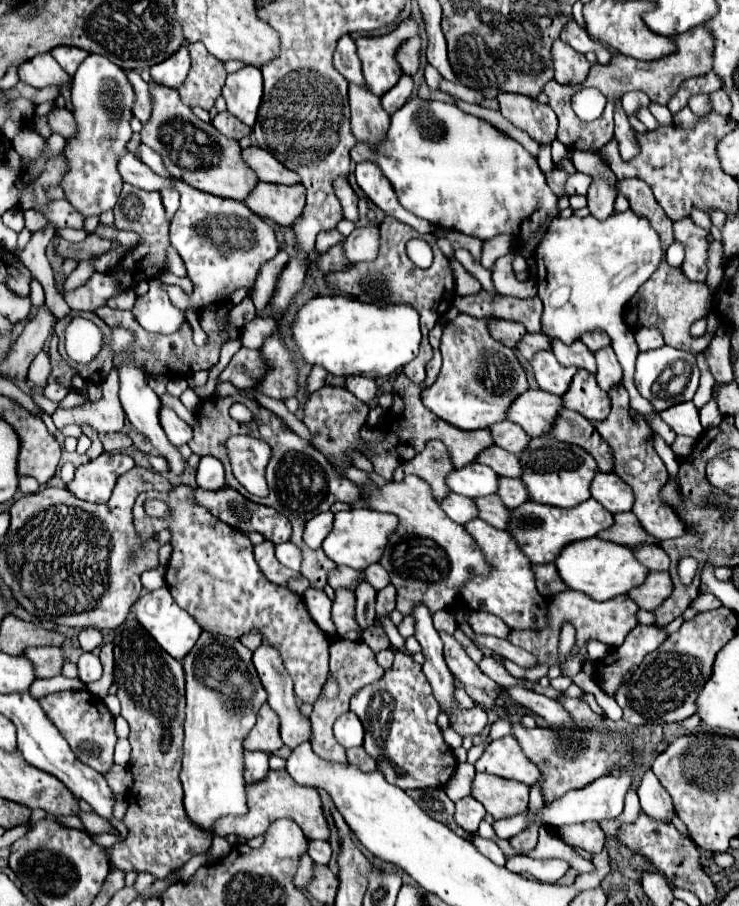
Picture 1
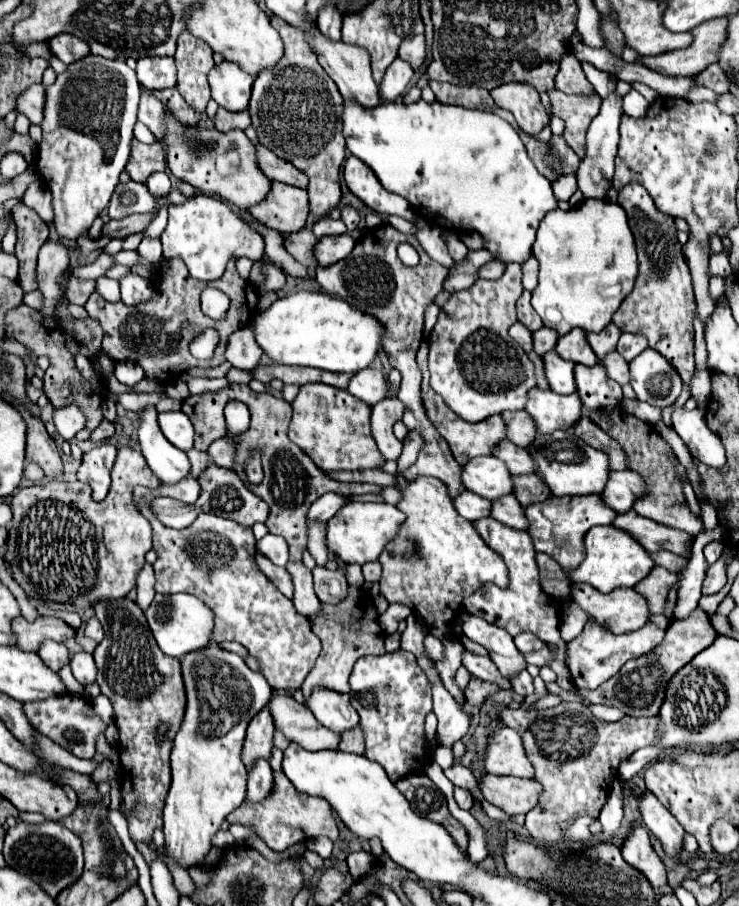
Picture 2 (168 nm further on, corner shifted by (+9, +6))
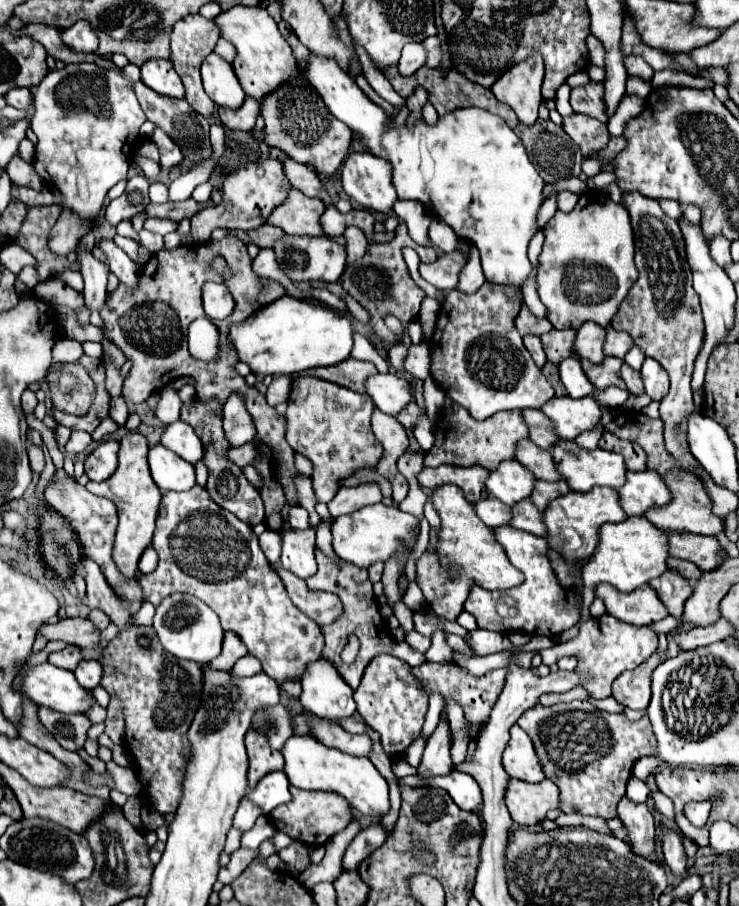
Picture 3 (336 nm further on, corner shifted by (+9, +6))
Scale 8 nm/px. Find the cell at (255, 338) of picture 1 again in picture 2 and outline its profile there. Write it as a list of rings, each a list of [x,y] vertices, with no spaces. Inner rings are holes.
[[[294,292],[256,314],[252,330],[258,346],[278,364],[312,366],[328,372],[368,368],[382,350],[384,328],[378,318],[324,292]]]

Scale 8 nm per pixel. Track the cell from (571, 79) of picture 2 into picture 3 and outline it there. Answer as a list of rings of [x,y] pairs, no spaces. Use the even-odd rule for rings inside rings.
[[[590,82],[586,86],[578,86],[578,88],[572,88],[572,94],[570,94],[570,104],[576,112],[580,114],[588,114],[596,120],[602,120],[602,122],[608,122],[608,116],[606,116],[606,104],[602,104],[602,84],[596,84],[596,82]]]

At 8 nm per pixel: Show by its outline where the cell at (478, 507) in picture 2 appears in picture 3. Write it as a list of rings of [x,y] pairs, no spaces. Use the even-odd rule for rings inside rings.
[[[486,498],[474,504],[476,514],[480,516],[480,520],[490,526],[490,528],[498,528],[498,526],[506,526],[512,520],[512,508],[502,504],[498,498]]]

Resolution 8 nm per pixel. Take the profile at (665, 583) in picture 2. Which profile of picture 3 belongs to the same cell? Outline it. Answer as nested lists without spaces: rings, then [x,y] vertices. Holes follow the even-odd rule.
[[[668,570],[662,576],[650,580],[650,586],[658,592],[660,600],[666,604],[668,612],[672,616],[682,616],[684,612],[684,602],[692,594],[692,586],[686,578],[682,578],[678,572]]]

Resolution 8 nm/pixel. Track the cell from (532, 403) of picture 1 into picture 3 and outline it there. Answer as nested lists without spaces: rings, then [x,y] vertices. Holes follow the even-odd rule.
[[[552,398],[540,408],[556,426],[556,434],[562,440],[574,440],[578,434],[592,430],[600,424],[602,412],[594,398]]]

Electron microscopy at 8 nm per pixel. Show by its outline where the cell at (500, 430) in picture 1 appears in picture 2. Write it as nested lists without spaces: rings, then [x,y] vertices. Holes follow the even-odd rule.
[[[520,410],[520,412],[502,412],[502,420],[506,420],[506,438],[512,444],[518,444],[520,448],[526,448],[534,440],[536,426],[524,410]]]

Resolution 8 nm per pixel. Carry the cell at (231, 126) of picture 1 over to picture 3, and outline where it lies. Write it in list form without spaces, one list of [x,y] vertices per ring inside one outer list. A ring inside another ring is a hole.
[[[246,98],[244,104],[238,110],[230,110],[230,108],[220,108],[218,116],[222,120],[222,124],[230,130],[252,130],[256,124],[256,118],[260,114],[260,102],[256,98]]]

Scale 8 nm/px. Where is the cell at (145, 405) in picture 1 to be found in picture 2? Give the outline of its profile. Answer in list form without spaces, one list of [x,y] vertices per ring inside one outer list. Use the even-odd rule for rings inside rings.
[[[146,406],[144,410],[138,412],[138,420],[140,420],[138,442],[142,448],[142,456],[146,458],[154,474],[160,478],[160,482],[174,484],[188,476],[190,462],[186,454],[182,450],[176,450],[158,428],[156,408]]]

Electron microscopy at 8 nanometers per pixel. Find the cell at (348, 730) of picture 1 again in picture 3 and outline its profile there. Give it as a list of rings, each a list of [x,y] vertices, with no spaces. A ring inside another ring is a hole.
[[[314,660],[302,674],[300,702],[304,710],[320,718],[346,718],[356,712],[352,688],[338,676],[338,670],[330,660]]]

